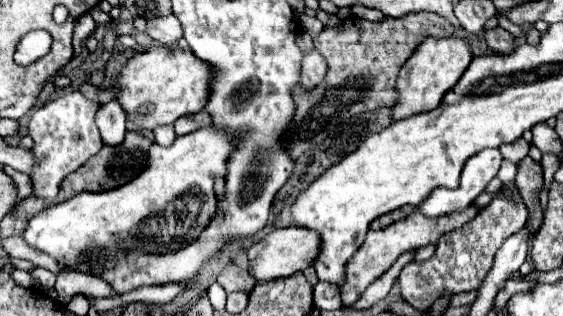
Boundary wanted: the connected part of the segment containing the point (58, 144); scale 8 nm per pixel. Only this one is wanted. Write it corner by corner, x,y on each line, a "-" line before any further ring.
74,88
66,90
64,94
46,102
42,108
34,110
34,116
28,126
28,132
34,140
34,154
38,158
38,164
30,174
34,196
56,200
60,182
102,148
102,138
94,122
96,110
98,104
94,104

